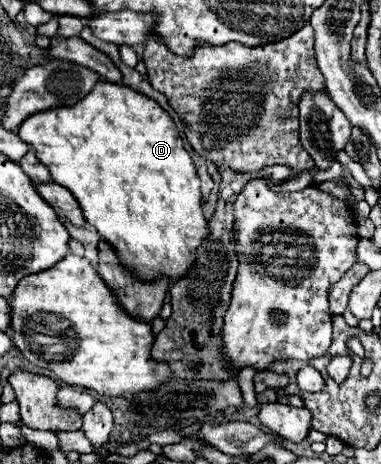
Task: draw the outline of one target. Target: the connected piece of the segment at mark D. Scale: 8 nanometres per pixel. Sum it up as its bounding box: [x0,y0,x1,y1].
[18,80,208,284]

